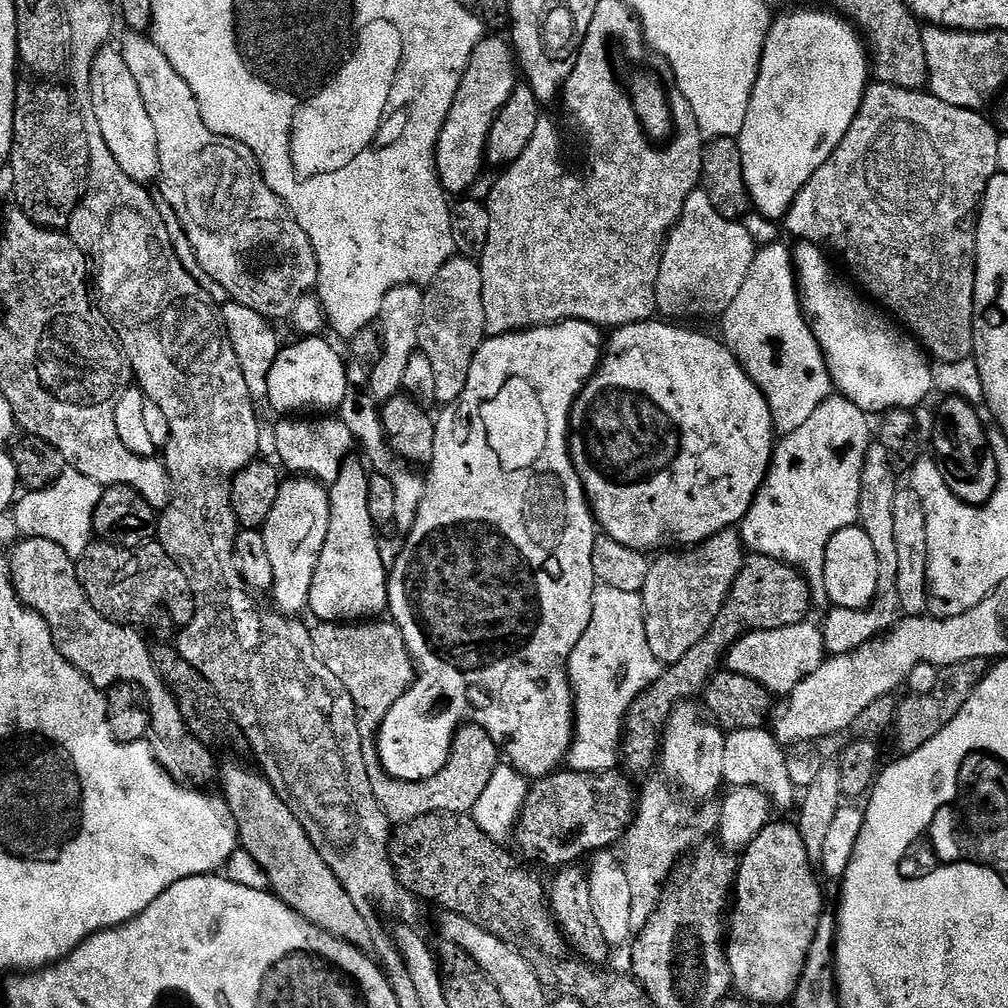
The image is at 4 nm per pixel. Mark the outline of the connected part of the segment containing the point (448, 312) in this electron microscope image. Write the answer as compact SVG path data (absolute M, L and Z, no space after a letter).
M455 255L438 270L432 283L424 292L422 318L418 326L418 348L434 370L434 394L436 404L453 404L466 390L466 378L470 378L470 366L474 354L486 339L486 312L482 310L482 274L479 263Z

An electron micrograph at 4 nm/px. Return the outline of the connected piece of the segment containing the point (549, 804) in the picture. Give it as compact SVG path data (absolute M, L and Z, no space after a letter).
M557 770L551 776L535 781L529 787L524 808L520 811L518 831L514 836L517 850L526 859L537 860L538 863L552 868L551 870L556 870L561 866L575 865L584 855L587 857L589 854L602 852L619 845L637 813L638 792L634 786L632 789L627 775L619 776L618 773L619 771L616 770L611 772Z

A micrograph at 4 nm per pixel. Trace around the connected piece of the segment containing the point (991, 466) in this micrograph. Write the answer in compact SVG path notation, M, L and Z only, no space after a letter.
M948 398L943 403L936 416L940 425L932 436L932 448L936 451L934 459L940 465L946 486L950 486L963 504L987 504L998 486L998 466L992 457L989 433L984 433L984 424L976 413L977 409L967 400Z

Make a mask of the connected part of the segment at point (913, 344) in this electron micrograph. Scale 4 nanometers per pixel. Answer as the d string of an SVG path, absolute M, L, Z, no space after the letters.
M800 242L795 247L794 271L798 281L802 307L808 325L812 327L813 338L817 340L817 344L824 355L825 364L832 376L835 391L837 393L840 391L839 395L848 403L869 414L883 414L892 408L919 409L919 404L928 395L933 395L934 392L932 383L934 368L924 349L911 335L901 331L883 311L873 307L851 283L848 283L849 285L843 284L836 277L831 262L824 257L827 255L817 245Z

